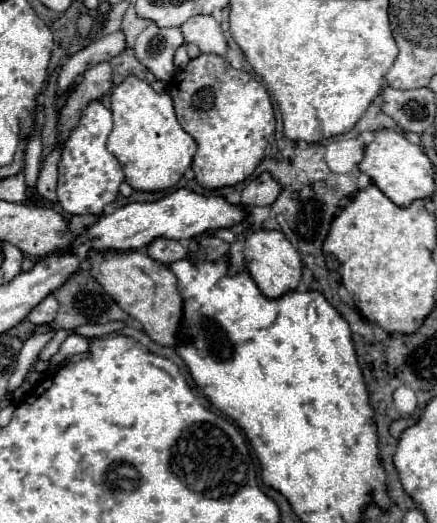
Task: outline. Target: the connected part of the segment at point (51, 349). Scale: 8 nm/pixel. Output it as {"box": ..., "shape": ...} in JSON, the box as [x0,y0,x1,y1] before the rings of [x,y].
{"box":[41,329,69,361],"shape":[[[59,329],[59,331],[53,335],[53,339],[43,347],[41,359],[43,359],[43,361],[49,361],[49,359],[59,351],[59,345],[61,345],[61,341],[63,341],[67,335],[69,335],[69,333],[67,333],[65,329]]]}

